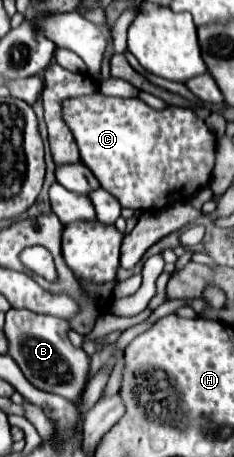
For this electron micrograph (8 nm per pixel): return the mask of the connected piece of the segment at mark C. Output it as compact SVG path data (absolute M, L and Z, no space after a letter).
M95 92L91 96L81 96L81 98L71 98L63 102L63 120L67 122L67 126L71 128L75 142L79 146L79 154L81 154L81 162L95 174L95 178L99 180L101 188L105 188L109 194L113 194L119 204L123 208L131 208L131 210L153 210L153 208L165 208L167 204L173 204L175 200L189 200L193 198L193 194L197 190L201 190L201 186L205 186L211 180L211 172L215 166L215 134L209 130L207 134L207 126L201 118L197 118L189 108L177 108L177 106L169 106L165 110L153 110L149 108L143 100L139 98L107 98L101 92Z

